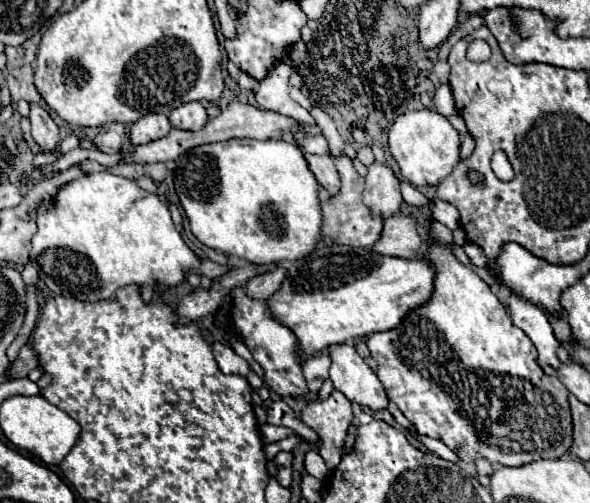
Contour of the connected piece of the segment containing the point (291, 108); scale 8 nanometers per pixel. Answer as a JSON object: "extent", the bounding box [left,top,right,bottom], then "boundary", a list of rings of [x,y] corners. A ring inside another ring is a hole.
{"extent":[256,64,316,124],"boundary":[[[276,64],[266,80],[260,82],[260,88],[256,92],[256,100],[264,110],[272,110],[278,114],[290,114],[290,118],[302,122],[302,124],[316,124],[316,120],[304,110],[300,104],[296,104],[288,94],[288,78],[292,74],[292,68],[288,64]]]}

